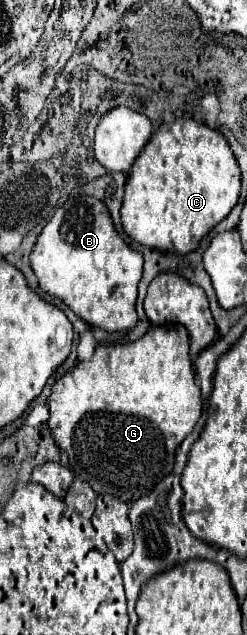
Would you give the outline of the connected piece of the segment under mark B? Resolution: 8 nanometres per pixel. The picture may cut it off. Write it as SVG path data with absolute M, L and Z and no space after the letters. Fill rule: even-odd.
M73 196L67 204L57 208L37 240L31 264L39 288L67 304L89 326L107 332L135 328L135 300L143 272L143 256L131 250L115 232L107 206L101 200Z

